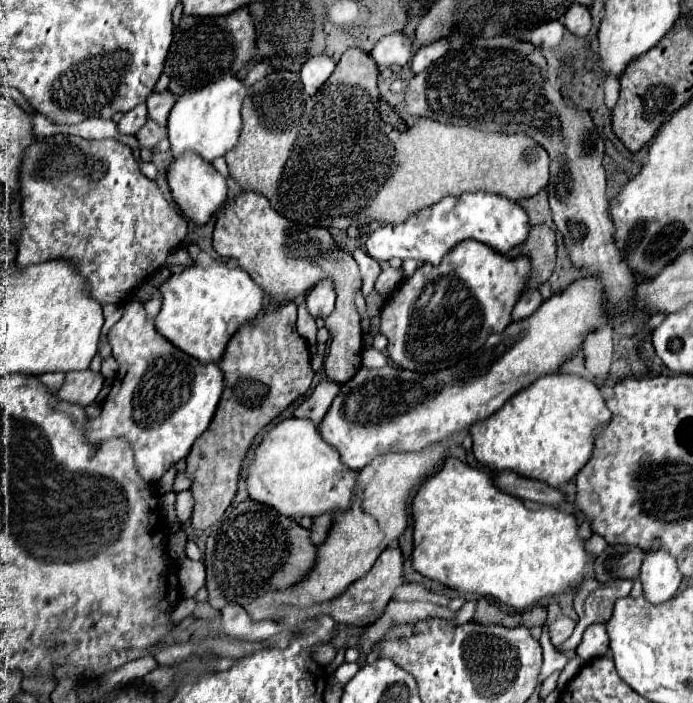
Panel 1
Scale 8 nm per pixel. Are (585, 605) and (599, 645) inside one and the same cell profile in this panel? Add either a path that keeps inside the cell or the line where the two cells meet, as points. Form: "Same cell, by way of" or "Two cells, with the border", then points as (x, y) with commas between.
Two cells, with the border (575, 651), (581, 643), (585, 630), (591, 624), (596, 624), (597, 622), (606, 623)

